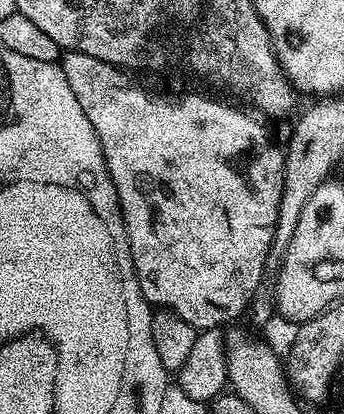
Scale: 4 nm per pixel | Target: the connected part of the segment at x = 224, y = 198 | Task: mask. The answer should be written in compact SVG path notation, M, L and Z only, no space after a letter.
M67 52L62 57L61 67L73 95L77 98L81 110L85 110L85 118L93 122L93 130L99 139L101 159L107 164L107 174L119 195L119 208L123 211L123 221L127 231L129 250L133 258L133 266L137 274L137 282L141 286L141 294L148 304L159 310L181 317L193 325L196 330L205 328L223 328L230 320L248 311L252 298L260 291L262 280L265 280L265 258L269 254L269 246L273 242L277 210L281 206L281 190L283 189L283 157L284 149L271 141L269 133L263 129L264 121L256 118L250 111L242 107L230 108L219 100L210 100L207 96L162 96L159 92L146 92L138 88L130 80L128 73L122 68L114 68L109 62L101 62L101 58L93 58L90 54Z

